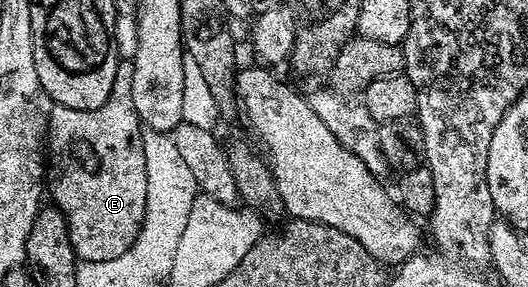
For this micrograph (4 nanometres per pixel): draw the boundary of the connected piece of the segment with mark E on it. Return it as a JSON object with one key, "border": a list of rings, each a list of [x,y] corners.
{"border":[[[128,57],[121,58],[120,64],[118,65],[118,69],[116,70],[116,76],[114,77],[114,89],[110,93],[110,97],[105,103],[101,105],[101,107],[99,107],[98,109],[94,109],[93,111],[70,109],[69,107],[61,106],[49,110],[48,137],[46,140],[46,155],[48,158],[46,163],[46,191],[49,196],[52,194],[51,202],[66,217],[66,221],[68,222],[68,232],[70,233],[70,245],[74,249],[74,253],[76,254],[76,258],[77,260],[79,260],[79,262],[85,263],[86,261],[114,261],[114,257],[122,257],[122,253],[126,253],[127,251],[129,251],[129,249],[136,244],[137,239],[140,238],[142,234],[142,228],[145,226],[144,198],[146,197],[146,153],[144,152],[144,132],[145,128],[142,126],[140,118],[138,117],[138,109],[134,109],[134,65],[132,64],[132,59]]]}

